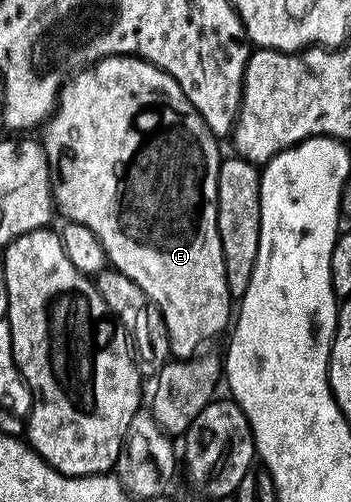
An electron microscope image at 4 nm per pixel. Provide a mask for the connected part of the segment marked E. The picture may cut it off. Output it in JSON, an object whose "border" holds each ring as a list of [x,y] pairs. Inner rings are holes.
{"border":[[[122,55],[120,57],[104,57],[90,65],[88,69],[79,69],[61,87],[61,94],[57,97],[57,107],[49,120],[39,129],[39,140],[45,157],[49,160],[52,172],[55,174],[53,183],[53,203],[58,214],[62,213],[65,221],[83,223],[90,231],[95,231],[95,239],[105,252],[105,260],[118,273],[127,275],[147,295],[150,305],[154,305],[163,315],[163,323],[167,327],[169,336],[169,352],[174,358],[188,359],[202,348],[204,341],[224,334],[231,325],[231,298],[227,287],[227,275],[223,263],[223,243],[219,239],[217,226],[217,176],[223,160],[223,152],[218,138],[203,123],[199,111],[183,95],[179,83],[170,75],[150,61],[143,61],[139,57]]]}

